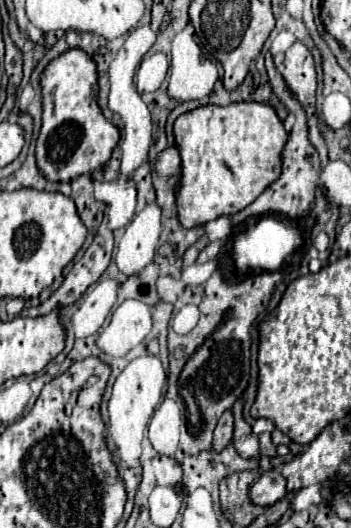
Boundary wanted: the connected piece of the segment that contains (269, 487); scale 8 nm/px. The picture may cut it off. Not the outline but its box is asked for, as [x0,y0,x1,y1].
[248,470,286,506]

